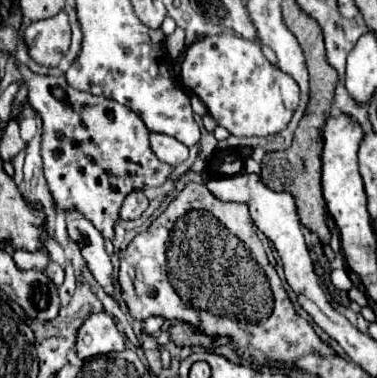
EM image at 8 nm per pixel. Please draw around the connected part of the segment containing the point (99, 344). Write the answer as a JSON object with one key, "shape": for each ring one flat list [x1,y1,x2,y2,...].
{"shape":[[107,313,89,315,77,333,77,357,89,359,111,351,125,349,125,335,117,329]]}

